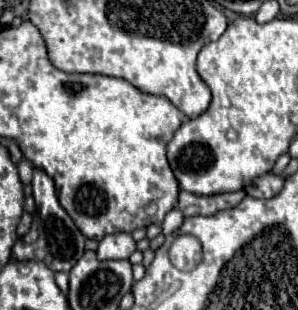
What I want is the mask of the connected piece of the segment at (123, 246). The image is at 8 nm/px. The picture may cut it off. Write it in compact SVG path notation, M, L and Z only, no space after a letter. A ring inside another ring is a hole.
M113 233L99 241L97 257L99 261L111 261L111 259L129 259L129 255L135 251L135 241L129 233Z

